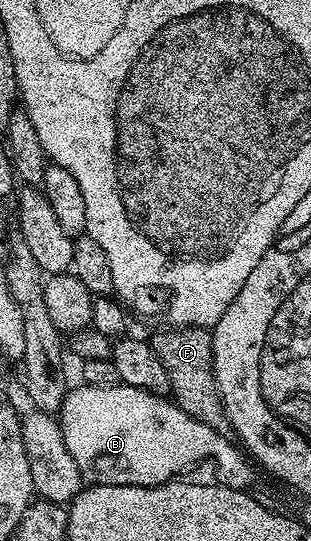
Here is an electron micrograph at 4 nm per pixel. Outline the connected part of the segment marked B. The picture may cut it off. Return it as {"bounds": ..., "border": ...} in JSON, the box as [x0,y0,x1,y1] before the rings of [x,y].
{"bounds":[59,383,254,491],"border":[[[81,383],[78,386],[78,389],[70,388],[66,392],[61,404],[59,424],[61,426],[61,434],[63,435],[63,443],[67,443],[67,451],[71,451],[71,459],[75,459],[75,467],[79,467],[82,482],[89,485],[163,485],[165,482],[180,478],[182,475],[197,473],[196,480],[206,485],[218,485],[219,487],[242,491],[250,488],[249,484],[253,481],[254,469],[250,458],[232,440],[229,442],[230,438],[226,434],[207,427],[207,423],[199,423],[199,419],[191,419],[187,415],[187,411],[183,411],[178,407],[176,401],[169,397],[156,397],[154,393],[148,393],[139,387],[131,387],[130,385],[122,385],[120,383],[116,385],[87,385]]]}

